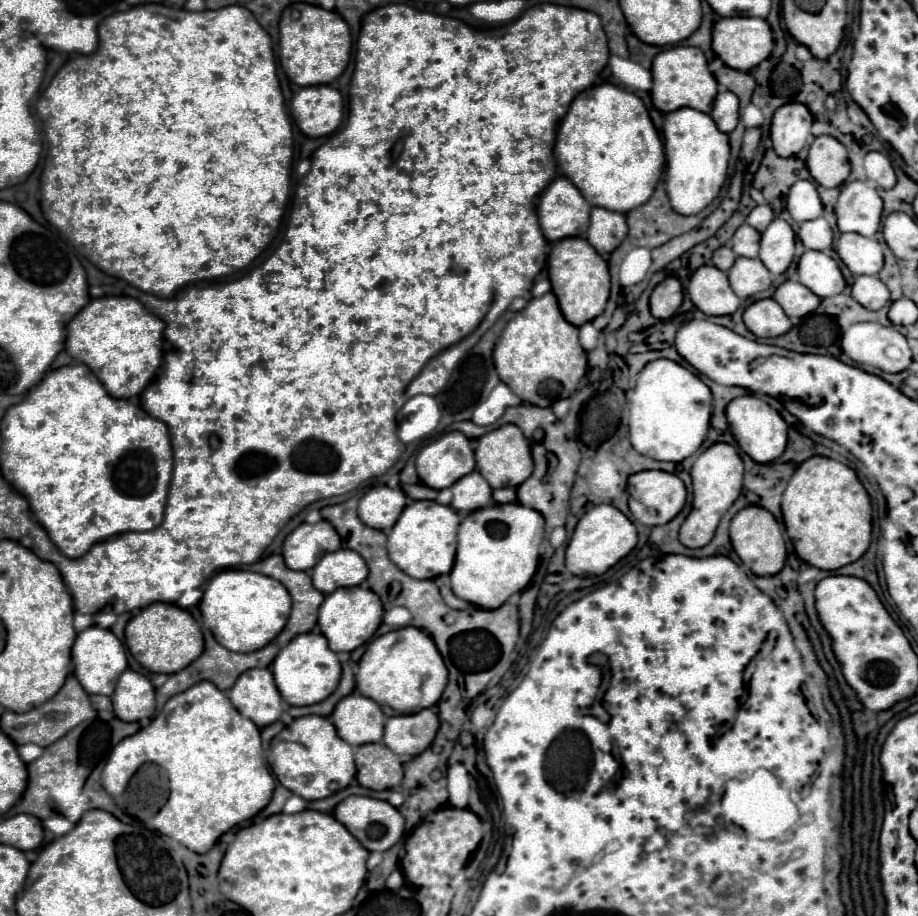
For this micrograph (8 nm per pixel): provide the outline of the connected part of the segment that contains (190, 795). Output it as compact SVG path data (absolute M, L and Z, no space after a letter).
M201 681L189 687L187 691L173 695L165 703L163 711L147 727L143 727L131 737L125 737L113 747L107 765L101 773L101 783L105 791L117 801L127 789L135 771L143 763L157 763L159 767L163 767L167 771L167 781L169 781L169 799L165 807L159 811L159 815L151 819L151 827L179 841L181 845L185 845L195 853L207 853L225 831L257 815L269 803L275 789L275 781L263 759L257 725L241 717L241 713L233 709L227 695L219 691L211 681Z

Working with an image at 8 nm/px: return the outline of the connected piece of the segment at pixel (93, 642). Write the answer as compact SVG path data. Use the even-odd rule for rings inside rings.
M91 625L85 631L81 631L75 639L73 669L75 669L75 677L81 681L83 689L89 695L95 695L95 693L111 695L115 689L115 683L117 683L117 677L127 669L125 647L109 629L101 629L97 625Z

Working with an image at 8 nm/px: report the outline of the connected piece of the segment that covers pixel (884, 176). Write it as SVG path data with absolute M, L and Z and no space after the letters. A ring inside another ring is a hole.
M879 151L867 153L867 157L865 157L865 171L867 171L867 179L871 179L873 183L877 183L883 189L891 189L895 185L893 165Z

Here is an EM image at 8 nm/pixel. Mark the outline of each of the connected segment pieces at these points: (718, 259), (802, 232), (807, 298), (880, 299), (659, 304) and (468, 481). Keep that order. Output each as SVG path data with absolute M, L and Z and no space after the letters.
M723 245L723 247L719 247L719 249L713 253L711 263L713 263L717 269L721 269L721 271L729 271L731 265L735 263L735 259L737 259L737 255L733 253L733 249L727 247L727 245Z
M823 217L801 223L797 235L799 235L801 243L805 245L805 249L825 251L825 249L831 249L831 245L833 245L833 231L831 231L827 219L823 219Z
M785 281L779 285L773 299L783 307L787 317L805 317L819 305L819 297L795 281Z
M859 275L851 287L851 295L857 303L865 309L881 309L889 303L889 289L879 277L873 275Z
M667 277L653 289L653 293L649 297L651 315L657 319L671 319L675 315L675 311L679 309L681 301L683 301L683 287L681 287L679 279Z
M477 471L461 477L449 489L453 493L451 507L455 511L473 511L473 509L481 509L489 505L491 491L493 491L489 483Z

